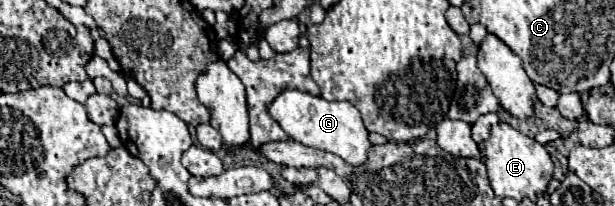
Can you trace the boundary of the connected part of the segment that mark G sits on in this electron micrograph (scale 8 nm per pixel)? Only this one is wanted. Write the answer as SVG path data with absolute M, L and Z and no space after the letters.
M284 89L268 107L270 117L284 129L284 133L308 147L330 151L342 157L350 165L362 165L366 161L370 141L368 131L364 133L364 123L360 113L350 103L330 103L324 97L314 97L298 89Z

